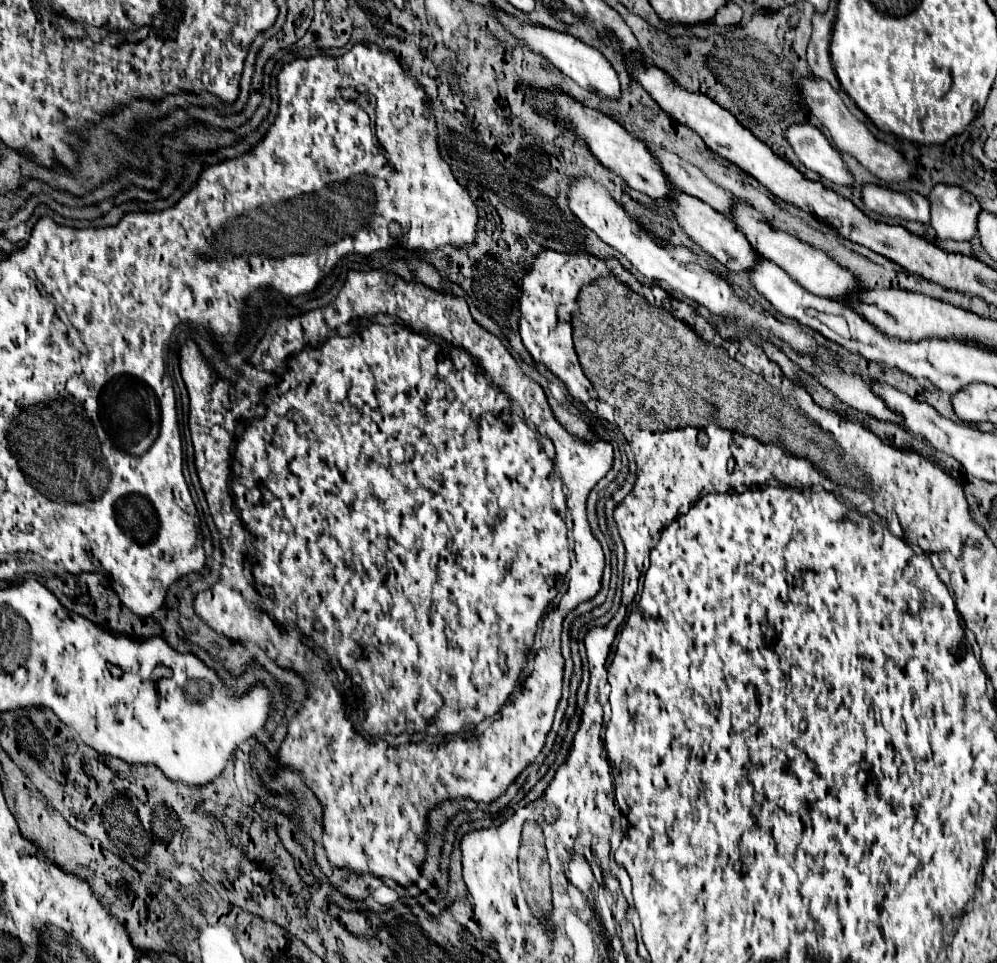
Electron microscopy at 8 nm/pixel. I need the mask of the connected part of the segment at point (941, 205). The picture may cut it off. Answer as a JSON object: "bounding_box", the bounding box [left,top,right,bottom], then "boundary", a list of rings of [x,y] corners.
{"bounding_box":[929,185,981,241],"boundary":[[[935,185],[929,195],[931,227],[939,239],[969,241],[975,235],[975,217],[981,211],[979,201],[955,185]]]}

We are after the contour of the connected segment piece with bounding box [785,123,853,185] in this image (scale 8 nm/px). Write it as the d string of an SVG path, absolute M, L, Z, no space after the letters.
M793 123L785 129L785 141L809 171L839 185L853 183L839 151L833 149L829 139L817 127Z

